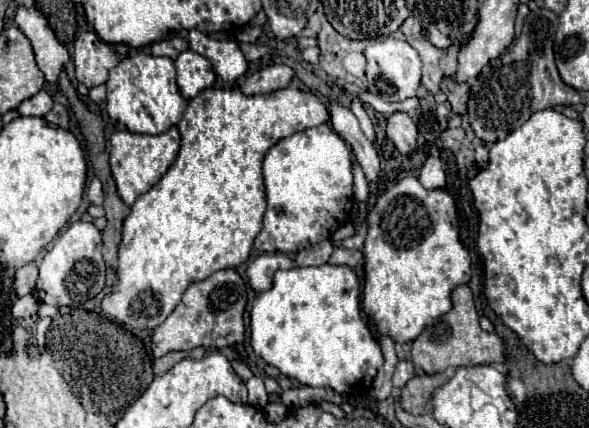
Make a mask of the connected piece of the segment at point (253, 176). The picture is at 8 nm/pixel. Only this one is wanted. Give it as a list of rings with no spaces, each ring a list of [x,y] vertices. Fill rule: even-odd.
[[[232,87],[232,89],[206,89],[206,91],[198,93],[194,99],[190,99],[188,107],[186,107],[186,111],[184,111],[184,115],[182,115],[182,119],[178,123],[178,131],[182,135],[182,141],[180,141],[180,151],[178,151],[176,161],[172,163],[168,173],[148,193],[144,193],[144,195],[140,195],[136,199],[136,203],[130,207],[130,215],[122,223],[122,241],[118,245],[116,283],[112,285],[112,291],[102,299],[102,305],[100,305],[102,311],[108,317],[112,317],[114,321],[126,325],[128,329],[150,329],[152,331],[154,327],[164,323],[164,319],[180,303],[182,293],[194,281],[204,281],[210,273],[214,273],[218,269],[232,269],[232,267],[238,267],[238,265],[246,263],[248,257],[250,257],[252,243],[254,243],[256,235],[262,229],[262,215],[264,215],[264,209],[266,209],[266,193],[264,193],[264,181],[262,181],[262,159],[264,159],[264,153],[276,141],[280,141],[280,139],[284,139],[288,135],[294,135],[296,131],[304,131],[308,127],[314,127],[314,125],[320,125],[320,123],[326,123],[326,121],[328,121],[328,109],[324,107],[324,103],[316,95],[302,93],[302,91],[292,89],[292,87],[278,89],[278,91],[268,93],[268,95],[256,95],[256,97],[242,95],[238,87]]]

